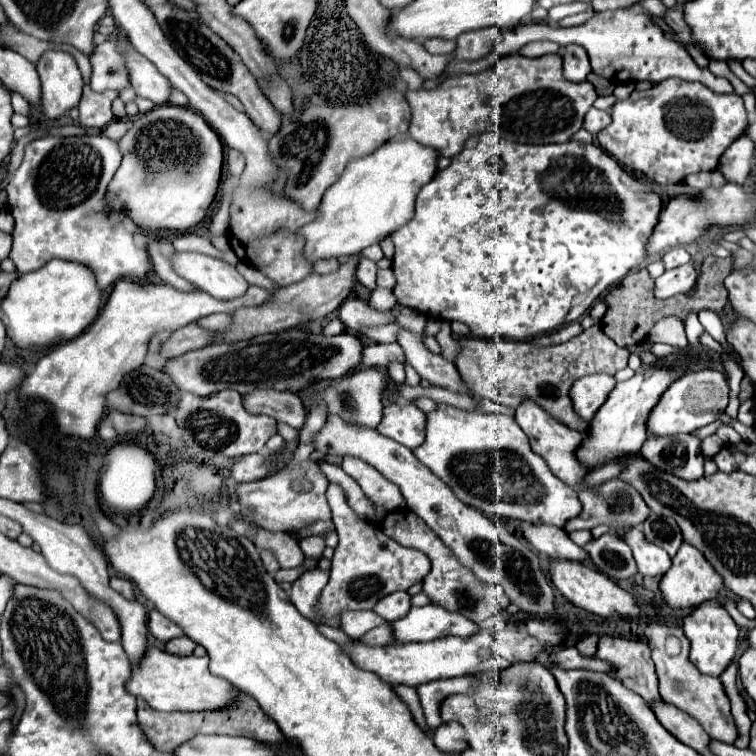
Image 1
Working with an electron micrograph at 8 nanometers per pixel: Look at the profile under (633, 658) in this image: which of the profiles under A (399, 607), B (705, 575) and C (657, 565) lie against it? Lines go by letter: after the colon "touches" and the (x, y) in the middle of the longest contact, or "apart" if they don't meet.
A: apart
B: apart
C: apart

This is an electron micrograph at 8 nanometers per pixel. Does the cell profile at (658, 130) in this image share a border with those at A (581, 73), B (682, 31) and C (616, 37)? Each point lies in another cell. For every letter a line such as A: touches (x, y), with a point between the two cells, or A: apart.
A: apart
B: apart
C: touches (695, 81)

